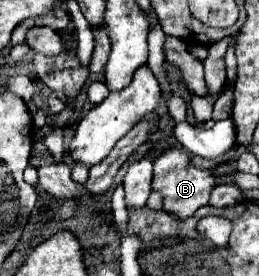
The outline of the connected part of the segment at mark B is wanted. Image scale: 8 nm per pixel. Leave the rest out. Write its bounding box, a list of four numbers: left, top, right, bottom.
[152,149,216,219]

